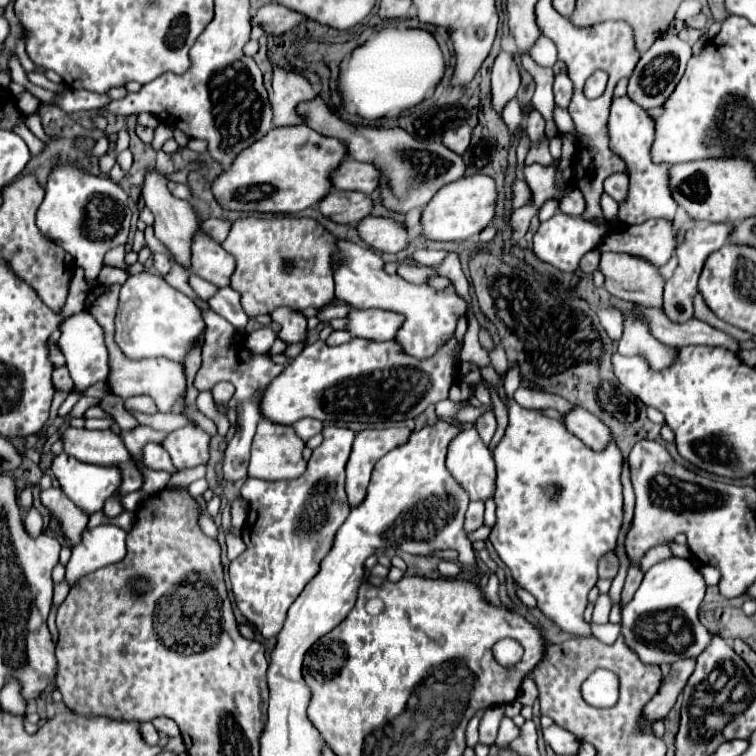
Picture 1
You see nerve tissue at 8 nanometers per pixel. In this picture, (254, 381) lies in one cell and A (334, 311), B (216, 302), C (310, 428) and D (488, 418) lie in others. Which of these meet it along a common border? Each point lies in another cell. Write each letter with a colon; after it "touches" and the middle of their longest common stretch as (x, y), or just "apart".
A: apart
B: touches (224, 318)
C: apart
D: apart

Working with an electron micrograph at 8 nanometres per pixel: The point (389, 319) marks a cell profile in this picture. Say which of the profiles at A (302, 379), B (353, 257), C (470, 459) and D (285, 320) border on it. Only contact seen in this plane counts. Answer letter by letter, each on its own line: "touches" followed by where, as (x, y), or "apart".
A: touches (372, 340)
B: touches (388, 310)
C: apart
D: apart

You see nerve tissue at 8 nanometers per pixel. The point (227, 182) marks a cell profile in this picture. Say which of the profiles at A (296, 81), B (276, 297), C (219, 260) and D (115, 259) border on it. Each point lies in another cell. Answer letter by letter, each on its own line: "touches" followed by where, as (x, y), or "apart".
A: touches (287, 125)
B: touches (290, 214)
C: apart
D: apart

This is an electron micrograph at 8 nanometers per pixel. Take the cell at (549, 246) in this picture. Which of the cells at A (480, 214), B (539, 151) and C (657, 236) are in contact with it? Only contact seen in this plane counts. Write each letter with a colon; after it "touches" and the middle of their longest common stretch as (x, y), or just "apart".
A: apart
B: apart
C: touches (605, 236)

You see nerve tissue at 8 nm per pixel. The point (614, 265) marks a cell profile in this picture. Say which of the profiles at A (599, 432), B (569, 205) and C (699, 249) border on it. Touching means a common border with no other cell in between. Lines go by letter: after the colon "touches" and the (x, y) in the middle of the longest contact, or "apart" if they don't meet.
A: apart
B: apart
C: touches (663, 293)

